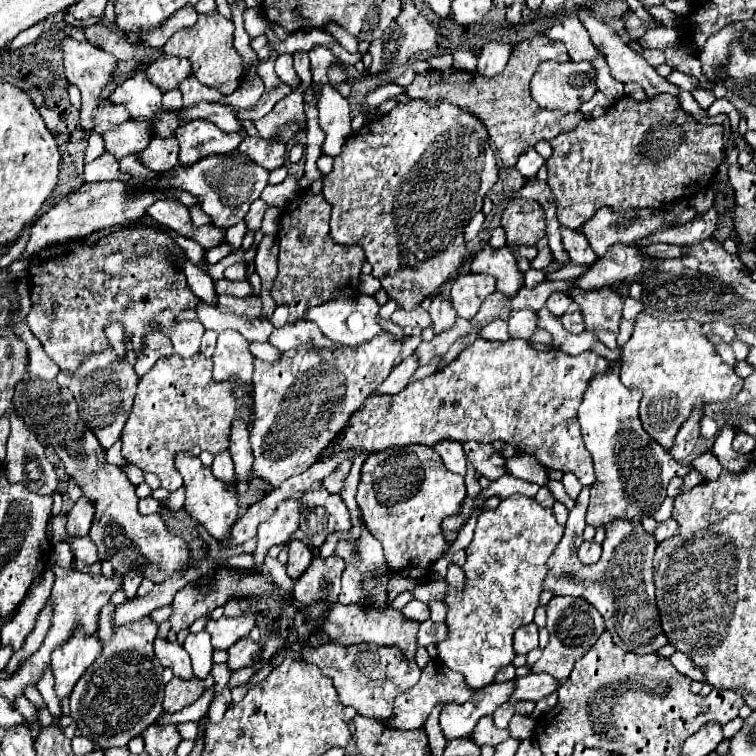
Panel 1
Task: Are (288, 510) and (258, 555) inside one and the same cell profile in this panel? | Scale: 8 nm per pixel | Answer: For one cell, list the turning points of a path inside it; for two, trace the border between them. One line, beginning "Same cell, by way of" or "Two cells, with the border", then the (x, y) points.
Same cell, by way of (277, 521), (267, 542)

